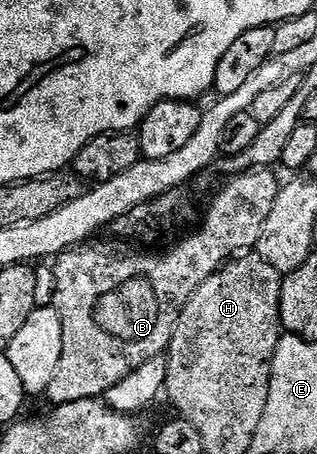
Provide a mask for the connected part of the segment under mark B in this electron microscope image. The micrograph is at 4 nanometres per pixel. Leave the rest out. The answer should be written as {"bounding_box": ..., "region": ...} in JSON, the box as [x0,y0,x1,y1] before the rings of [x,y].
{"bounding_box":[46,168,282,407],"region":[[[257,168],[229,177],[225,181],[228,183],[213,196],[204,214],[204,223],[165,254],[131,254],[120,246],[107,246],[97,241],[74,246],[55,259],[56,295],[52,297],[52,306],[61,316],[62,354],[46,391],[46,398],[52,401],[53,407],[80,400],[80,380],[84,382],[87,398],[107,395],[114,384],[126,380],[126,376],[146,364],[146,360],[167,351],[178,316],[190,296],[194,296],[194,292],[198,292],[214,272],[221,270],[224,263],[251,251],[258,244],[262,224],[266,224],[266,216],[270,216],[270,208],[274,208],[274,200],[282,185],[281,179],[276,179],[272,173],[271,169]]]}

